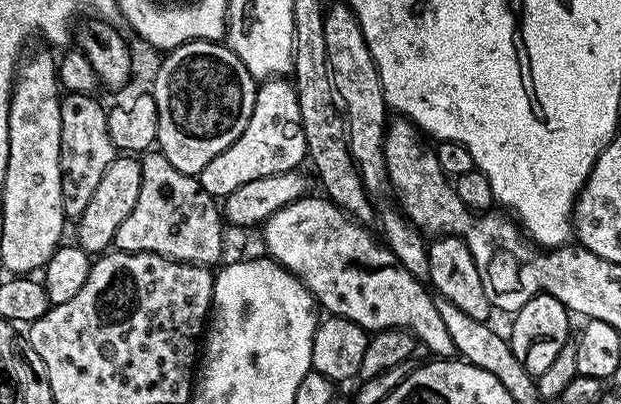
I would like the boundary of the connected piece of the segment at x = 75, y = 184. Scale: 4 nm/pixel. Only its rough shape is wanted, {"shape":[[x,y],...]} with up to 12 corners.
{"shape":[[62,96],[62,205],[76,220],[115,158],[107,109]]}

